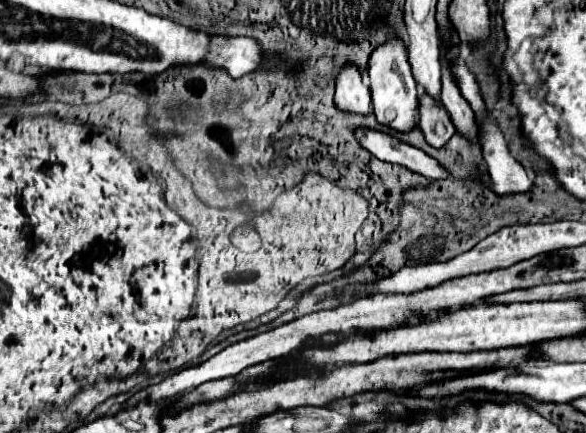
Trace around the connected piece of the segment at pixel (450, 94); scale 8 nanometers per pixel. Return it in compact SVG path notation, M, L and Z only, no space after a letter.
M441 48L441 66L443 66L443 92L441 92L441 102L451 116L451 122L455 126L455 132L463 138L467 138L471 144L477 140L477 126L475 126L475 114L467 100L461 96L451 70L449 62L445 60L445 48Z

